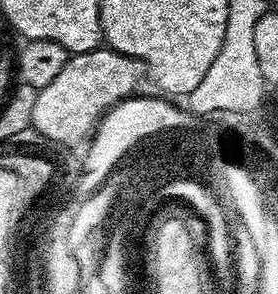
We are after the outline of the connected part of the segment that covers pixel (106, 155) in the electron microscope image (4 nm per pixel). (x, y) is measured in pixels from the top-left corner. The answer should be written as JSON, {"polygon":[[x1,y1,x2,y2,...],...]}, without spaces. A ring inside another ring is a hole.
{"polygon":[[134,95,122,100,106,112,95,128,95,133,88,145,90,147,83,156,82,174,77,179,77,184,82,185,83,194,89,195,96,192,112,174,115,166,124,158,125,153,135,148,145,138,154,135,158,127,176,125,176,117,180,117,184,109,177,104,168,103,170,101,165,98,162,99]]}

